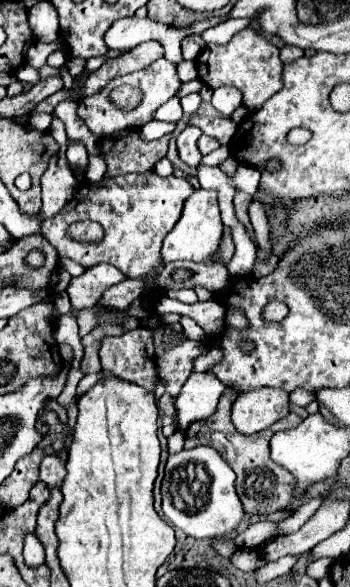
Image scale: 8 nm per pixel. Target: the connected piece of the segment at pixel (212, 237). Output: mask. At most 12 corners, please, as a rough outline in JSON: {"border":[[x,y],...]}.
{"border":[[196,188],[162,246],[164,262],[214,264],[218,192]]}

